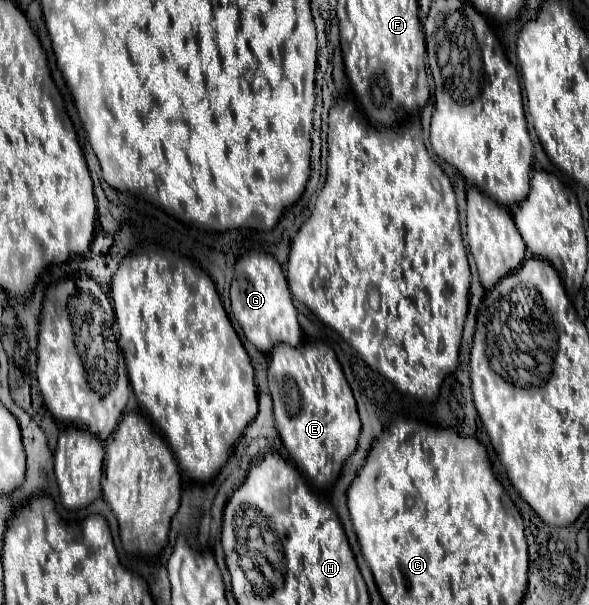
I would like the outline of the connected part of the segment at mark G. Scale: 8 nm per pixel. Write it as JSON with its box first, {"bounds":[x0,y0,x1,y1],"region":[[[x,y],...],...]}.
{"bounds":[231,252,301,352],"region":[[[249,252],[245,256],[241,256],[235,264],[235,272],[233,272],[233,280],[231,280],[231,308],[233,308],[233,316],[239,322],[245,338],[261,352],[271,352],[277,344],[289,344],[293,348],[297,348],[301,344],[301,326],[297,322],[297,310],[291,302],[291,292],[285,280],[285,274],[279,266],[279,262],[267,254],[267,252]]]}

